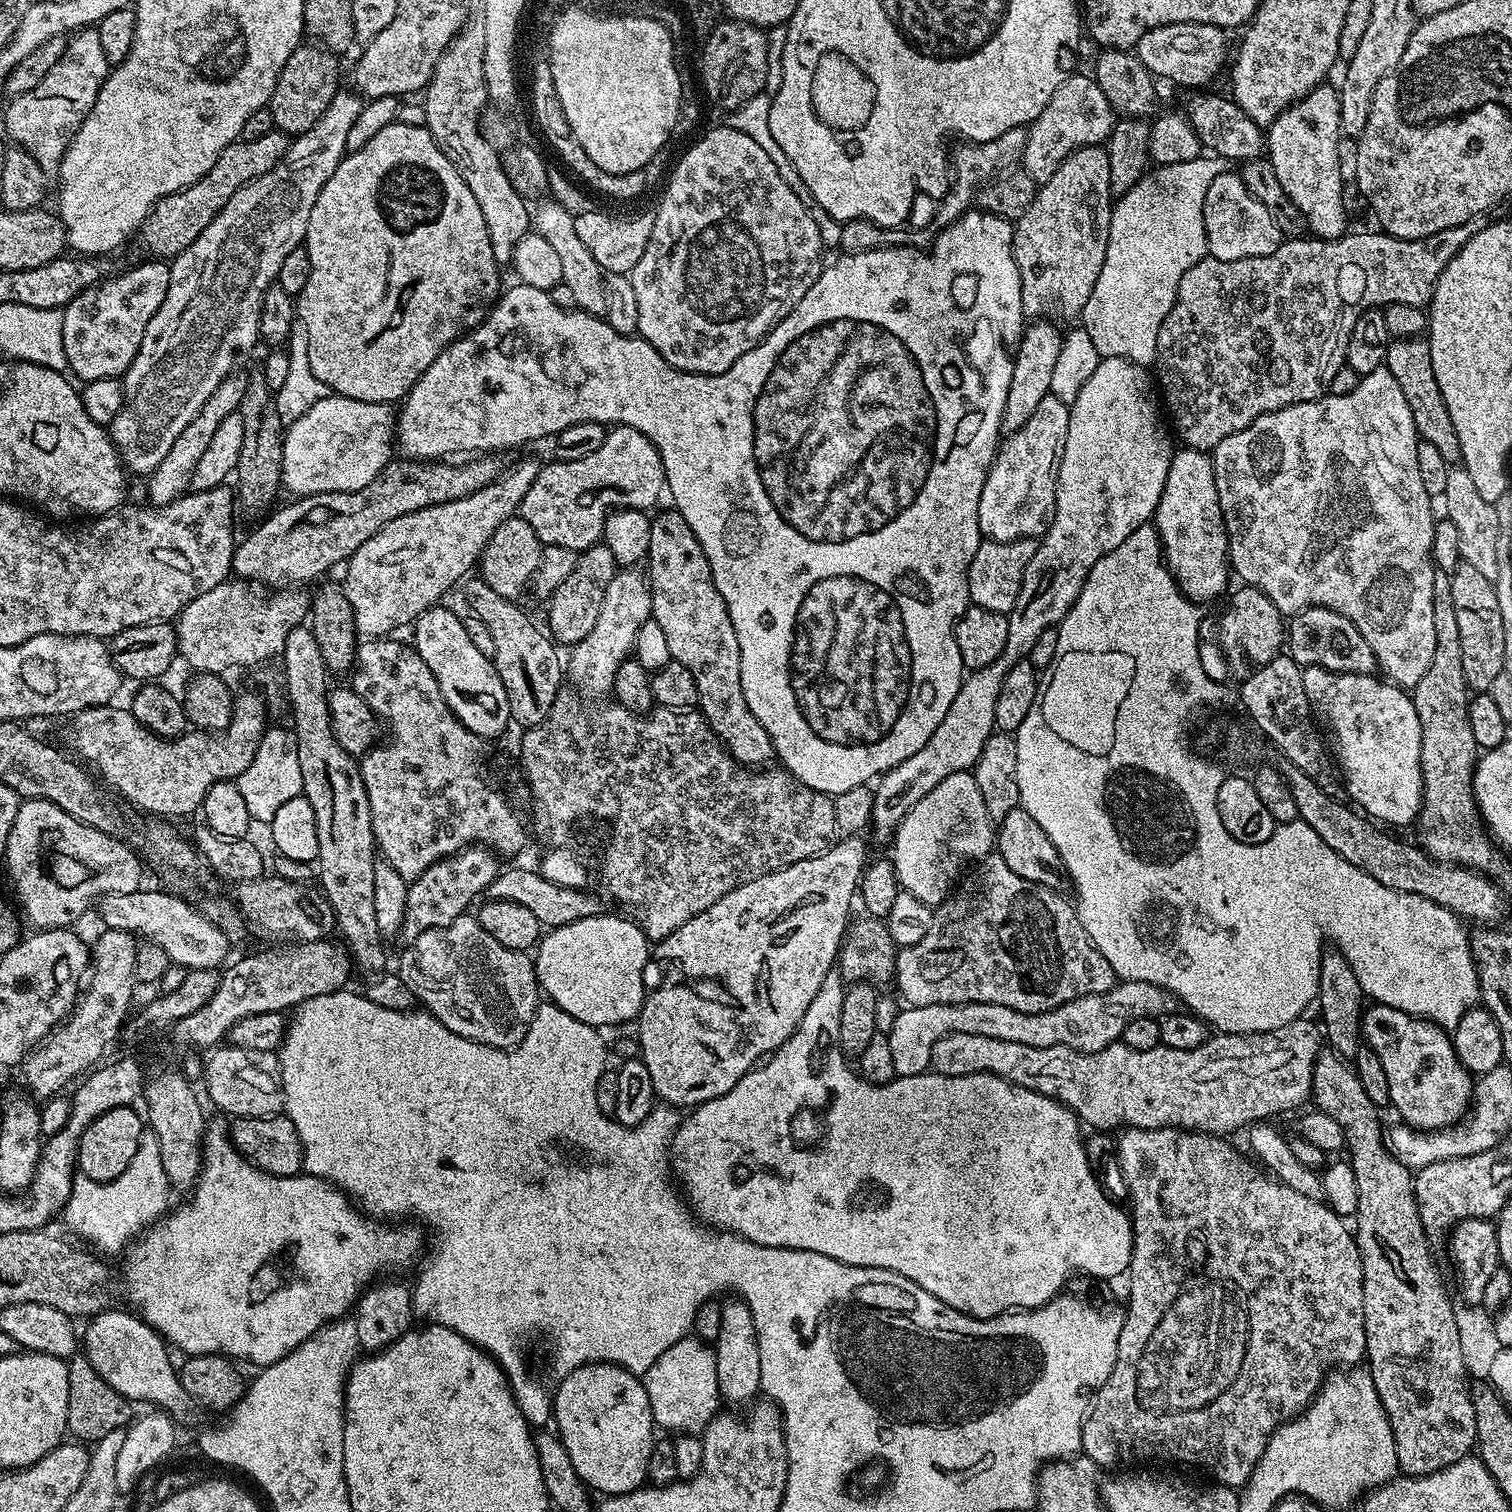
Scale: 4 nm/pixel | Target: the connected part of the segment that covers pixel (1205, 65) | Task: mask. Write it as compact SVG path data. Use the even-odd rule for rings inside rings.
M1178 22L1150 28L1146 34L1142 34L1134 51L1142 66L1146 66L1153 77L1192 88L1190 90L1200 90L1205 87L1203 84L1210 83L1219 74L1228 56L1228 40L1224 36L1227 36L1225 29L1213 24Z

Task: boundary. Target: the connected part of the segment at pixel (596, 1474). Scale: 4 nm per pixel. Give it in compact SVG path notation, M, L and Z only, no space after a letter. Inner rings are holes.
M583 1364L559 1383L554 1391L554 1428L566 1446L566 1454L570 1454L570 1462L574 1462L574 1470L578 1470L578 1478L582 1478L593 1493L604 1492L605 1497L621 1496L645 1487L654 1443L654 1421L643 1379L617 1364Z

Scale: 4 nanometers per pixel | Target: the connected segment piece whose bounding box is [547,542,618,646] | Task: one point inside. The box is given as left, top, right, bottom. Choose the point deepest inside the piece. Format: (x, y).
(573, 608)

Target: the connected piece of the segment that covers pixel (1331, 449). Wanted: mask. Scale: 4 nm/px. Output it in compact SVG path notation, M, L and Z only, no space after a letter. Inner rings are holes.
M1385 366L1378 370L1370 370L1370 374L1360 377L1360 382L1350 394L1334 396L1325 394L1319 400L1291 404L1285 408L1274 410L1270 414L1262 414L1246 430L1238 430L1230 434L1230 438L1222 438L1210 455L1214 466L1214 482L1218 486L1220 509L1224 515L1224 529L1228 535L1228 563L1231 571L1241 576L1243 583L1250 588L1262 590L1274 606L1285 614L1295 614L1307 608L1329 608L1354 622L1370 642L1370 650L1374 650L1376 663L1383 675L1391 683L1411 690L1416 687L1422 674L1430 670L1430 662L1434 658L1434 574L1438 571L1432 563L1432 539L1436 520L1432 516L1433 497L1426 494L1422 486L1422 477L1418 471L1418 446L1421 437L1416 434L1414 414L1410 410L1410 402L1402 395L1394 374Z

